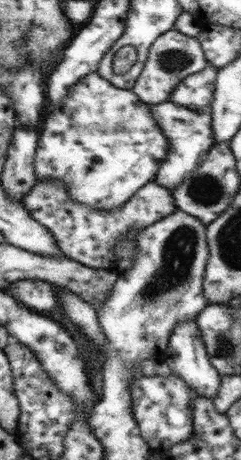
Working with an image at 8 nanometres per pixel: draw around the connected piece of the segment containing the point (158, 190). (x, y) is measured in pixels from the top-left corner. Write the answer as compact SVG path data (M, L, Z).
M58 179L36 182L22 201L30 216L51 232L66 257L90 268L106 269L116 269L115 244L119 242L121 234L126 234L131 228L149 227L177 209L171 192L156 182L145 184L120 208L110 211L98 210L73 200L67 186Z

